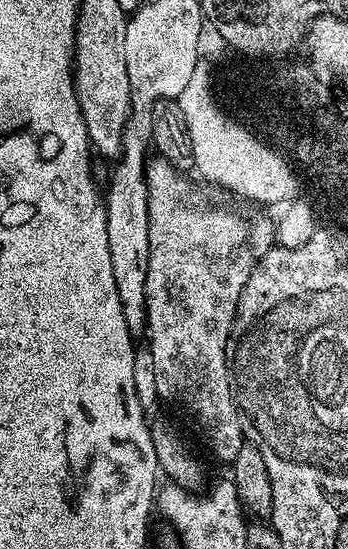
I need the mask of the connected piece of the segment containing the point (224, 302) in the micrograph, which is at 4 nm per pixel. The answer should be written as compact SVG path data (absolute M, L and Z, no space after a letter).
M156 156L147 163L145 180L148 185L148 222L149 222L149 271L146 272L145 284L145 308L147 310L148 342L146 349L152 354L154 360L154 380L158 388L158 396L161 403L177 402L190 417L196 421L196 426L200 429L200 434L204 437L204 442L208 445L208 450L224 464L230 464L238 456L238 448L246 441L246 434L240 431L241 419L238 417L238 407L236 399L232 396L232 384L230 381L230 342L228 337L233 337L236 325L236 309L240 303L240 293L244 291L246 280L250 280L252 270L260 259L266 256L268 250L273 249L276 242L276 228L273 219L268 219L264 214L239 214L236 210L227 210L224 206L219 206L216 202L208 199L208 194L204 190L199 190L192 182L187 182L185 175L176 170L164 158Z

